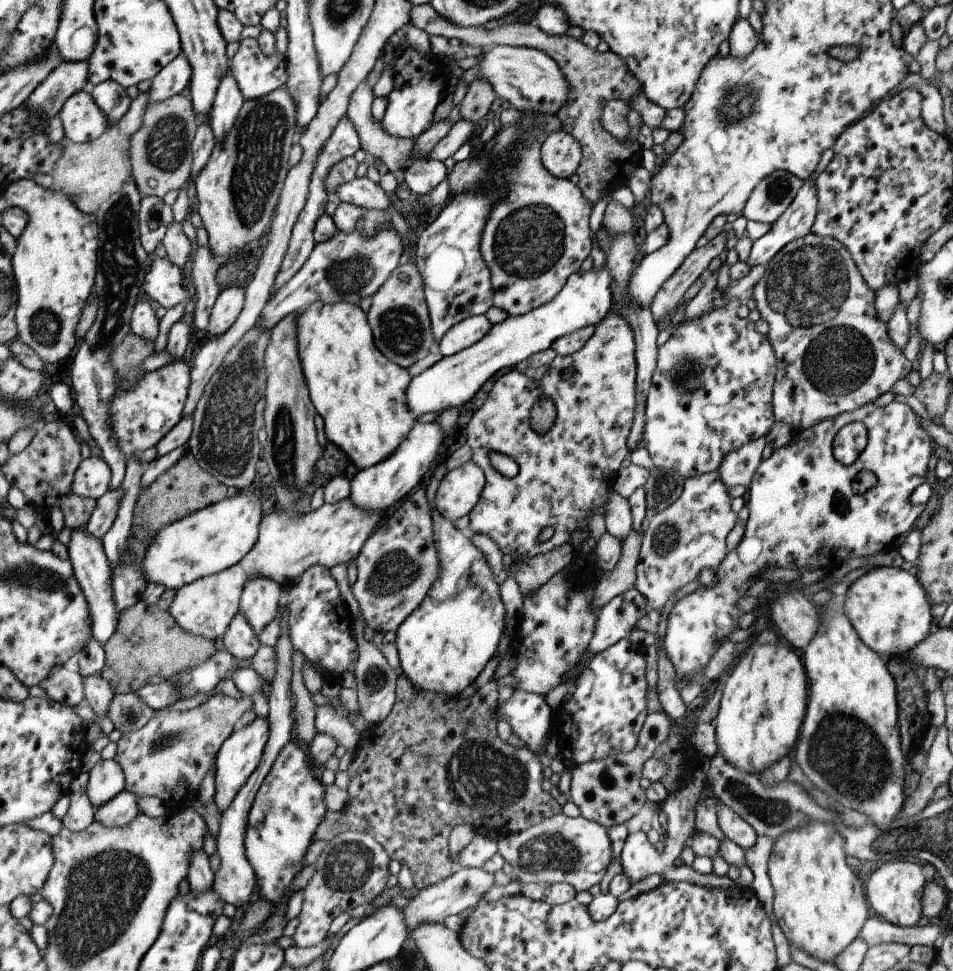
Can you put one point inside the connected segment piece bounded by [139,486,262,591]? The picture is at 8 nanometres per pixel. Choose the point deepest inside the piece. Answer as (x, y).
(205, 542)

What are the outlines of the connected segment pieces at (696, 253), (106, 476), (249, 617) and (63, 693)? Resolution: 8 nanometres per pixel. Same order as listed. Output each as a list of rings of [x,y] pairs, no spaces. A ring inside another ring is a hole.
[[[726,222],[717,236],[714,236],[709,243],[704,244],[701,248],[695,247],[691,250],[683,259],[683,262],[675,269],[675,272],[672,272],[663,281],[648,306],[655,324],[657,320],[663,318],[677,304],[685,290],[707,268],[709,261],[721,254],[728,237],[731,236],[731,230],[731,223]]]
[[[99,456],[81,459],[70,484],[70,494],[76,497],[97,500],[109,488],[110,470]]]
[[[250,577],[244,582],[238,612],[243,615],[256,635],[273,620],[281,596],[280,586],[268,578]]]
[[[72,665],[59,666],[59,668],[51,670],[39,687],[52,701],[63,703],[71,708],[83,704],[83,679]]]

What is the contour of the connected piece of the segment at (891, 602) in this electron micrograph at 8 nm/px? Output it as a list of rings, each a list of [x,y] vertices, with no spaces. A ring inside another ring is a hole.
[[[873,567],[857,577],[846,590],[841,610],[846,614],[855,634],[867,648],[885,661],[902,655],[931,630],[931,608],[926,592],[912,571],[900,567]]]

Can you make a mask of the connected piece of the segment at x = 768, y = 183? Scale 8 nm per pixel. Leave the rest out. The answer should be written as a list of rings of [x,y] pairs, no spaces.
[[[773,171],[759,180],[751,190],[742,208],[742,216],[753,222],[773,224],[790,205],[803,183],[788,172]]]

